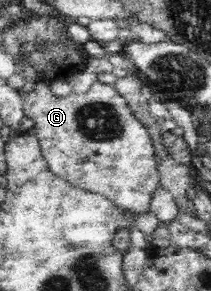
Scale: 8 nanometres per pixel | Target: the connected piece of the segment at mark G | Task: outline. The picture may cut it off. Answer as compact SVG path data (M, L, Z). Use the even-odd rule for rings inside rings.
M96 79L85 94L71 92L59 97L47 83L39 81L35 84L35 89L27 94L23 93L23 97L25 116L34 122L35 135L53 173L77 188L103 195L132 214L141 215L149 211L155 190L162 187L155 145L151 144L149 131L133 115L127 101L117 93L113 85Z

